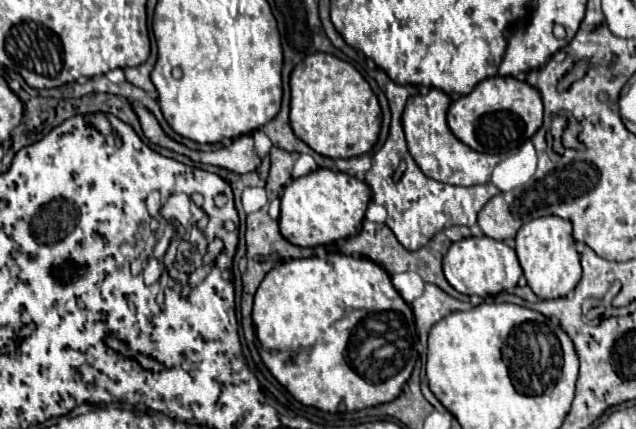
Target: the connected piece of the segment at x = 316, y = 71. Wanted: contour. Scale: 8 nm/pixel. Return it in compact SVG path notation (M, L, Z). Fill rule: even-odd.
M317 52L303 58L291 72L291 128L317 154L327 158L357 158L377 142L381 106L367 80L345 60Z

